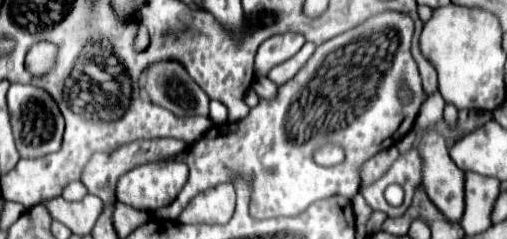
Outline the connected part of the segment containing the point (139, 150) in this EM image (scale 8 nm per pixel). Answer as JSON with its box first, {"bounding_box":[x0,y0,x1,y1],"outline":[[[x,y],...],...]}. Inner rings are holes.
{"bounding_box":[81,139,185,203],"outline":[[[139,139],[135,143],[127,143],[123,147],[117,147],[113,153],[107,153],[107,155],[105,153],[93,153],[93,157],[89,159],[89,163],[85,165],[85,169],[81,173],[81,181],[91,193],[99,195],[107,203],[115,197],[115,185],[117,185],[117,179],[121,177],[121,173],[127,173],[133,167],[157,161],[161,157],[171,157],[175,153],[181,153],[183,149],[185,149],[185,143],[181,143],[179,139],[149,139],[149,141]]]}

